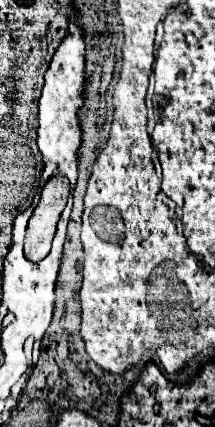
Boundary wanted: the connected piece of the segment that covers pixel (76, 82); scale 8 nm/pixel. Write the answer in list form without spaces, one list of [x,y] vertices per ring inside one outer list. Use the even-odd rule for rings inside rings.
[[[71,23],[69,25],[69,35],[63,39],[63,43],[57,47],[51,65],[45,73],[45,85],[41,91],[41,99],[39,99],[39,137],[37,137],[37,145],[43,157],[43,183],[57,175],[64,173],[69,179],[71,187],[75,187],[75,179],[77,179],[77,149],[81,145],[81,129],[77,123],[77,109],[83,105],[83,63],[85,63],[85,43],[83,43],[83,29],[79,23]]]

